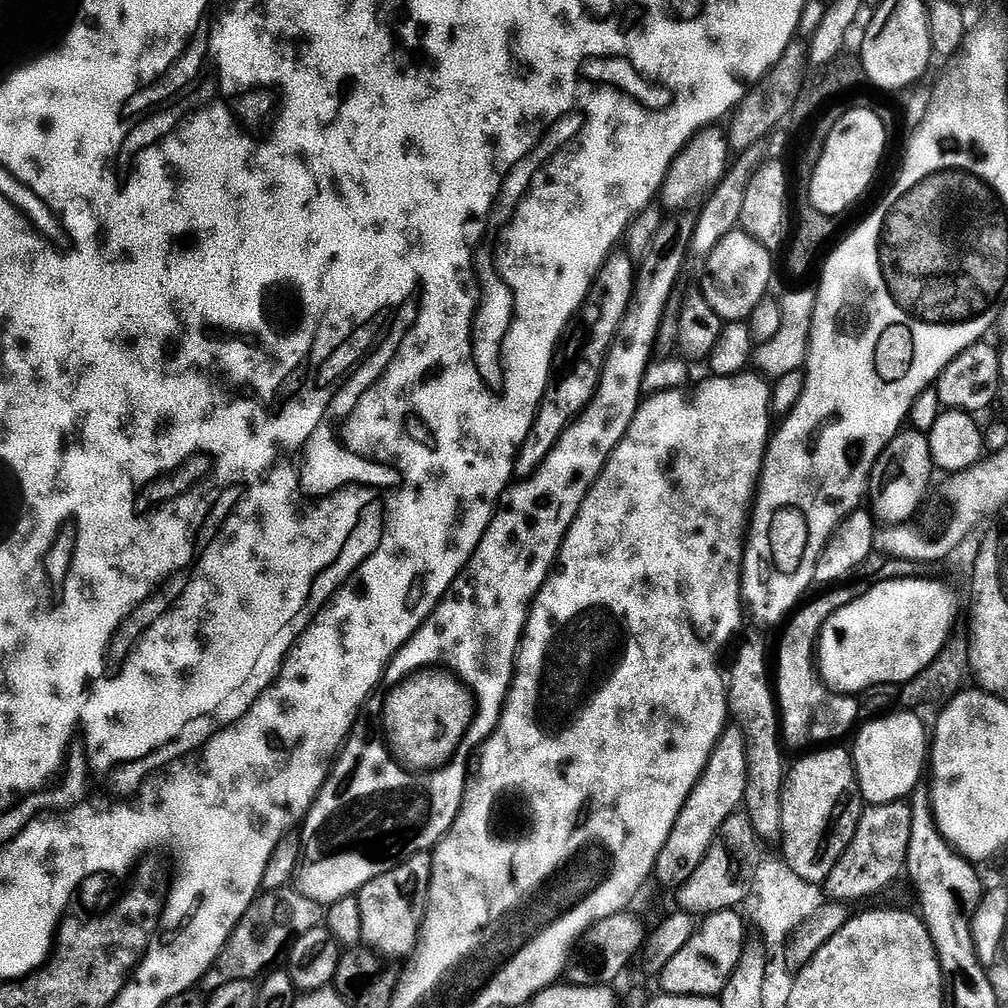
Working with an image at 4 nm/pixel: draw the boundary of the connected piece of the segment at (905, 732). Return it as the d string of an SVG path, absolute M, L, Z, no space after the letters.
M896 710L869 719L865 723L868 725L855 733L856 777L860 792L869 805L907 801L912 791L921 784L923 776L920 775L923 772L925 775L930 760L930 732L924 729L924 720L918 715L912 710Z

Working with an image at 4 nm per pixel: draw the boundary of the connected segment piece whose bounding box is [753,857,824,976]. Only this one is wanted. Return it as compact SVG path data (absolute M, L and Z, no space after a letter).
M768 857L761 859L758 870L755 872L753 885L755 893L756 890L758 892L754 918L760 928L761 941L767 950L769 958L767 970L774 976L775 974L784 976L790 972L789 962L785 956L785 944L793 932L820 909L824 903L823 889L819 885L806 883L804 879L798 878L783 859L777 857L776 859Z

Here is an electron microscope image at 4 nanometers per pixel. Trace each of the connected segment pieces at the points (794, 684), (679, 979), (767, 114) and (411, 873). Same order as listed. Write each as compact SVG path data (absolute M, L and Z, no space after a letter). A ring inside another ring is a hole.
M851 584L821 591L824 592L821 596L801 603L791 613L783 629L785 632L780 640L780 652L784 657L774 664L774 695L778 705L782 740L787 747L789 744L792 748L808 750L813 746L824 746L829 742L839 741L836 739L846 735L848 731L851 733L857 727L856 720L861 719L859 699L852 694L837 694L829 688L820 678L818 660L813 655L817 651L820 632L826 621L839 608L854 602L860 596L861 585ZM811 652L812 656L808 656Z
M736 910L726 912L715 912L709 916L703 917L699 921L693 936L682 950L667 962L663 970L658 974L660 980L659 991L670 996L711 996L719 997L727 980L734 973L735 967L738 966L738 958L742 958L742 950L746 943L744 936L744 920L740 917L741 913Z
M800 38L795 39L788 44L782 58L762 78L759 86L745 93L743 102L733 115L734 122L728 126L726 134L729 147L735 153L739 154L750 148L752 144L767 139L769 133L787 119L801 90L802 82L807 76L809 66L809 45L805 41L800 41Z
M419 852L401 859L394 870L374 878L358 893L362 910L362 940L371 951L381 957L406 958L416 948L420 926L426 907L425 893L432 877L432 858L428 852Z

